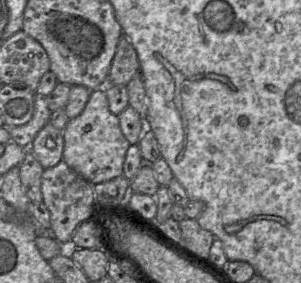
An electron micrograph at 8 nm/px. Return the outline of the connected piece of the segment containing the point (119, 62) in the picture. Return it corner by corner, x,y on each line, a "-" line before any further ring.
124,35
119,39
108,74
108,80
115,86
126,86
135,76
140,76
137,53

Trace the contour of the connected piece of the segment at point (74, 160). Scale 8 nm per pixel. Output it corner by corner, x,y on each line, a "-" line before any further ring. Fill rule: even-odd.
92,90
82,113
68,121
63,130
62,161
87,181
96,185
123,174
123,164
130,143
123,135
118,116
108,106
106,93

